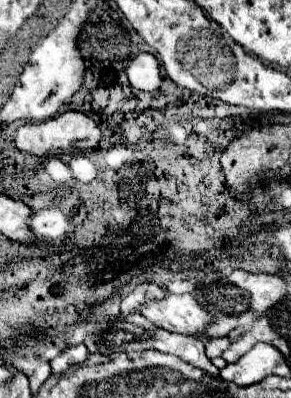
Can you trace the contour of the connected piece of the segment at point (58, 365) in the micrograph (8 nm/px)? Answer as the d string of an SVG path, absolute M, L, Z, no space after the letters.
M85 344L69 346L69 348L65 348L57 358L51 360L51 368L53 368L53 372L65 372L69 366L85 362L87 356L89 356L89 350L87 350Z

